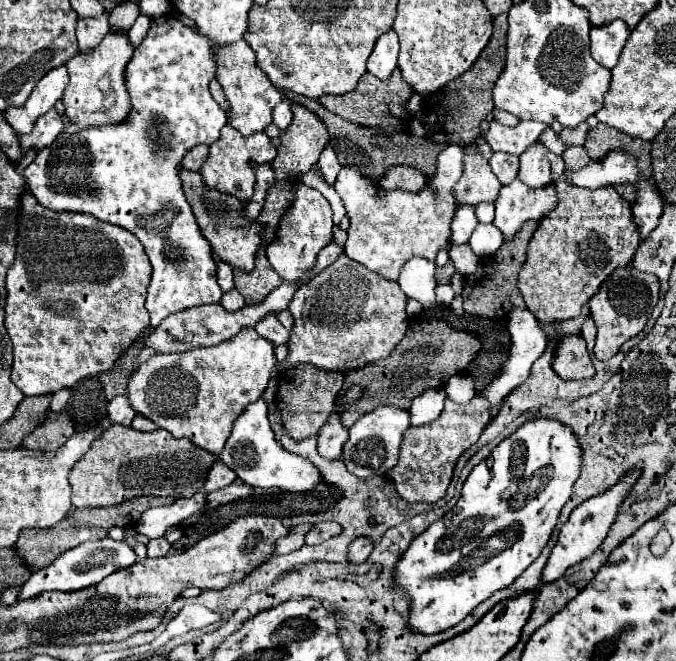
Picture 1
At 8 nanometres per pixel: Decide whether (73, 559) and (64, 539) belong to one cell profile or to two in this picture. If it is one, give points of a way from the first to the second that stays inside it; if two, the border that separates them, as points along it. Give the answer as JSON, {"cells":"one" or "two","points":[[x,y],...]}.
{"cells":"two","points":[[32,572],[47,568],[58,556],[74,549],[76,546],[82,545],[84,542],[103,540],[108,537]]}

